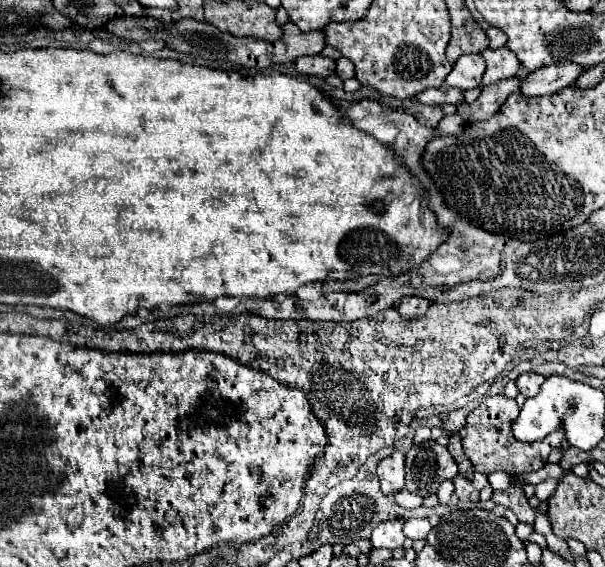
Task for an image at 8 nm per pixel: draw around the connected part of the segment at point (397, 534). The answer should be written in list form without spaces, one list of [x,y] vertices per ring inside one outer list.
[[[394,519],[394,521],[384,521],[372,531],[372,547],[386,547],[386,549],[396,549],[402,547],[404,543],[404,519]]]

